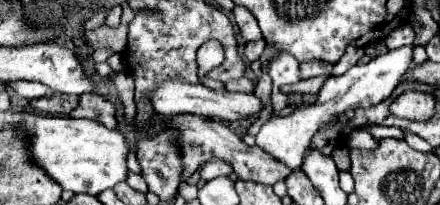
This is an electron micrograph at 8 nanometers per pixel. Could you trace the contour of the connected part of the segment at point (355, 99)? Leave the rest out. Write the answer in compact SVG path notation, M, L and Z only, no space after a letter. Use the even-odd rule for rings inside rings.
M402 46L402 48L388 50L386 54L372 58L366 66L356 64L342 76L330 76L326 80L326 84L322 86L320 94L316 96L318 98L316 104L296 110L284 118L272 116L260 128L260 132L256 136L256 144L262 150L266 150L270 156L274 156L276 160L284 162L286 166L298 168L304 158L304 150L308 148L310 138L314 136L316 130L320 130L324 124L330 124L336 114L344 114L346 110L356 110L356 108L370 108L374 104L380 104L382 100L390 98L394 88L400 84L402 76L408 72L412 58L414 58L414 46Z

